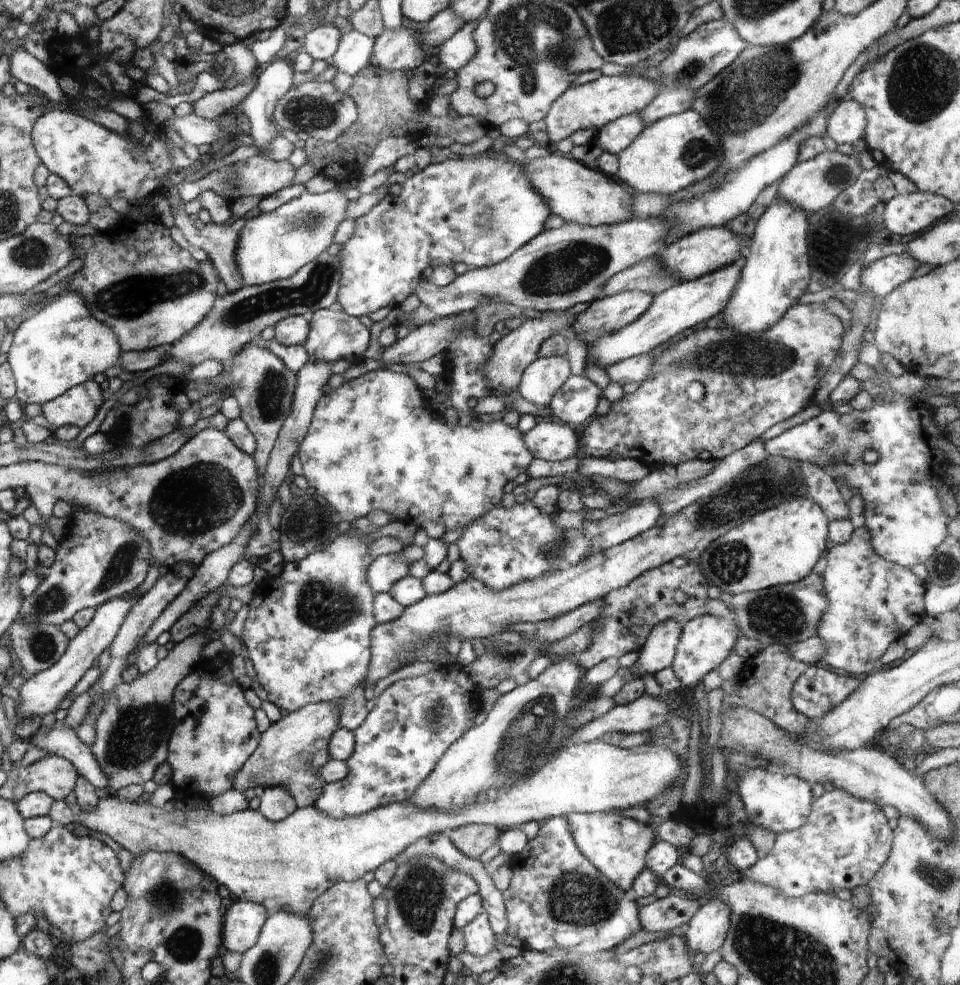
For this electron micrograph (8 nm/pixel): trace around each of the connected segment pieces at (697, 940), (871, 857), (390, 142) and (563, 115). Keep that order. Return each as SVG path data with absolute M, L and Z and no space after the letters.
M717 897L702 904L686 924L684 940L692 954L708 954L723 945L729 927L729 908Z
M834 789L814 798L804 826L781 832L772 850L748 870L740 870L742 879L764 883L784 896L803 897L811 892L833 893L869 884L869 880L888 860L893 830L882 809L874 803Z
M388 137L383 138L372 151L370 158L362 167L363 176L373 175L377 170L392 166L403 156L414 155L419 147L415 138Z
M636 72L632 76L606 76L601 75L594 81L583 85L570 87L561 94L550 107L544 120L547 126L549 144L553 145L564 138L568 138L585 128L599 130L605 124L611 123L617 118L641 113L648 103L660 92L662 84L642 76L642 72Z

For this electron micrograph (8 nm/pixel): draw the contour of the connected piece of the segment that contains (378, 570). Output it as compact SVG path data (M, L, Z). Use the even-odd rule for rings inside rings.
M390 553L373 558L367 570L367 581L370 588L377 593L388 593L389 588L409 574L412 563L404 553Z

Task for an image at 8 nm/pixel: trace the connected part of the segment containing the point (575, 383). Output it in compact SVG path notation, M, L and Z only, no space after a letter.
M570 375L549 402L549 412L568 428L578 430L596 416L596 406L602 396L596 383L582 375Z

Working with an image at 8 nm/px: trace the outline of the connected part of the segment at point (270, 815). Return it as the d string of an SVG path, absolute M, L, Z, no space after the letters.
M282 785L264 788L259 811L271 822L287 818L297 808L294 797Z

